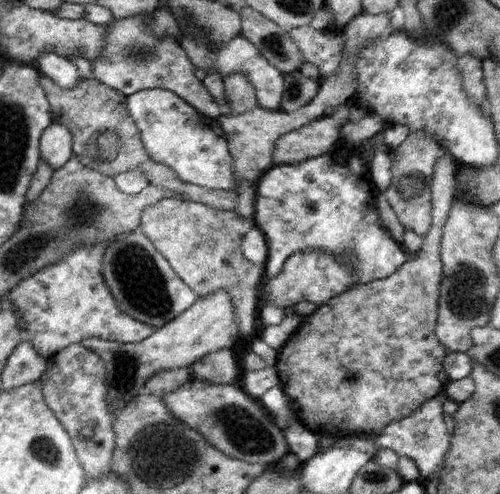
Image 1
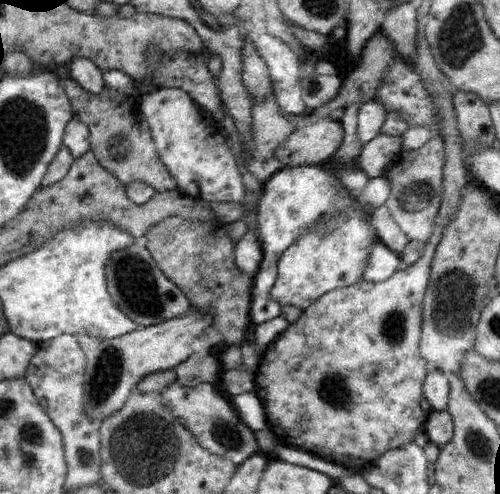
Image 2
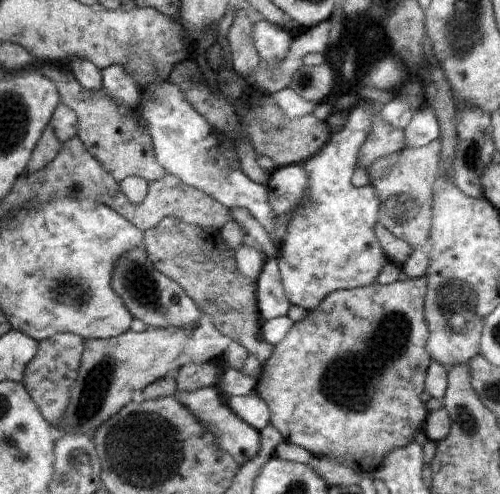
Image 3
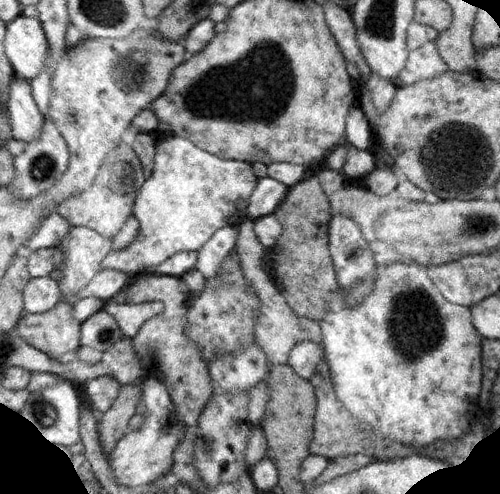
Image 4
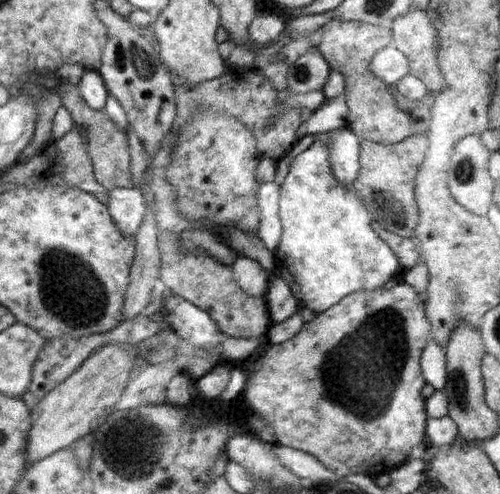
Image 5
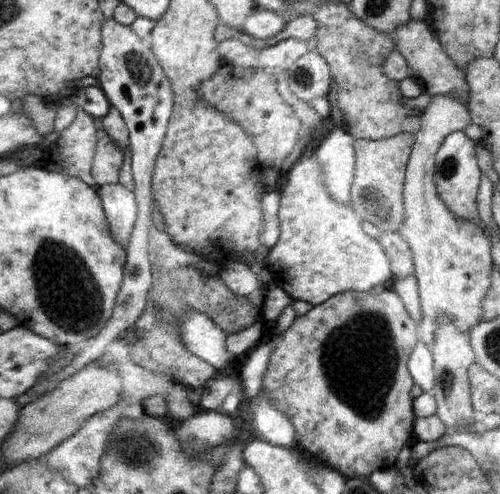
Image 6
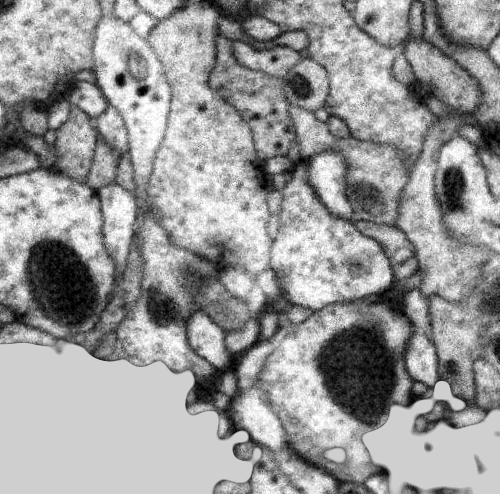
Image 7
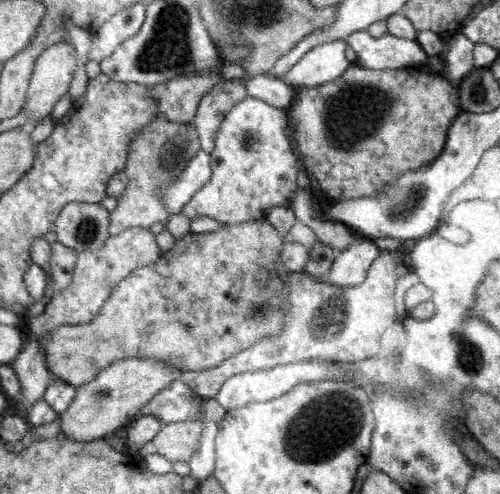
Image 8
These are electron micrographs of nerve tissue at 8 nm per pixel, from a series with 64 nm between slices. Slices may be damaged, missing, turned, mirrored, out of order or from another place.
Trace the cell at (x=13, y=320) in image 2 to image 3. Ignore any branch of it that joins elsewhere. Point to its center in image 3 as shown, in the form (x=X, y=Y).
(x=51, y=267)

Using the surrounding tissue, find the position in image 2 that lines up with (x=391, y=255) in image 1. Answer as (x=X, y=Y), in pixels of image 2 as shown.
(x=388, y=261)

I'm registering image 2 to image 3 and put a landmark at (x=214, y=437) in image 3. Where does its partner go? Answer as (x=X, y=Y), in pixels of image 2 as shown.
(x=208, y=435)

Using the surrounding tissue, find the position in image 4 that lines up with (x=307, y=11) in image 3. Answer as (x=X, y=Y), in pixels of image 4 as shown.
(x=59, y=393)

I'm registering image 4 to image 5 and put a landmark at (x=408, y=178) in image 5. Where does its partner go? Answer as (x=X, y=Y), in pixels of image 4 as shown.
(x=96, y=194)

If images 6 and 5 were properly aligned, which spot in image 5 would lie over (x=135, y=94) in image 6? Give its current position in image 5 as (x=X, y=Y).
(x=137, y=92)

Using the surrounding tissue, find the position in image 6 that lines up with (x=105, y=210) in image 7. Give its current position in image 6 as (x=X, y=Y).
(x=105, y=209)

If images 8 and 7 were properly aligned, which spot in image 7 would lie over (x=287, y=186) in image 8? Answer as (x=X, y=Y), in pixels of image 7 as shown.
(x=302, y=296)

